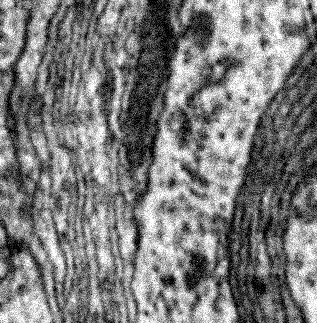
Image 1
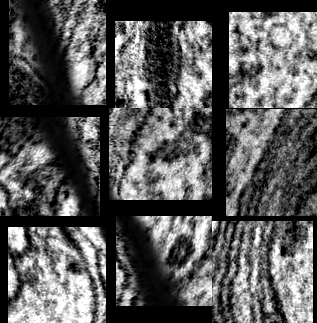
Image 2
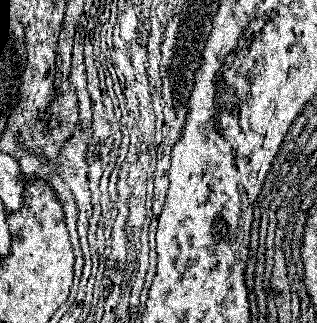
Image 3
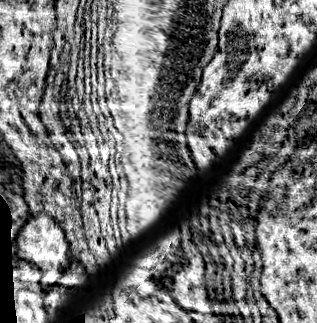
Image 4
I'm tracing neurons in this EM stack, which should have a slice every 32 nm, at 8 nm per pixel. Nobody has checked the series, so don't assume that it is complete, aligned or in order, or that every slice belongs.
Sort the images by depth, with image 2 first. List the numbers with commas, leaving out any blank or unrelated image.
2, 3, 1, 4

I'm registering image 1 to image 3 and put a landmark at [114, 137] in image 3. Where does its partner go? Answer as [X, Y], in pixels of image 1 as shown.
[70, 188]

